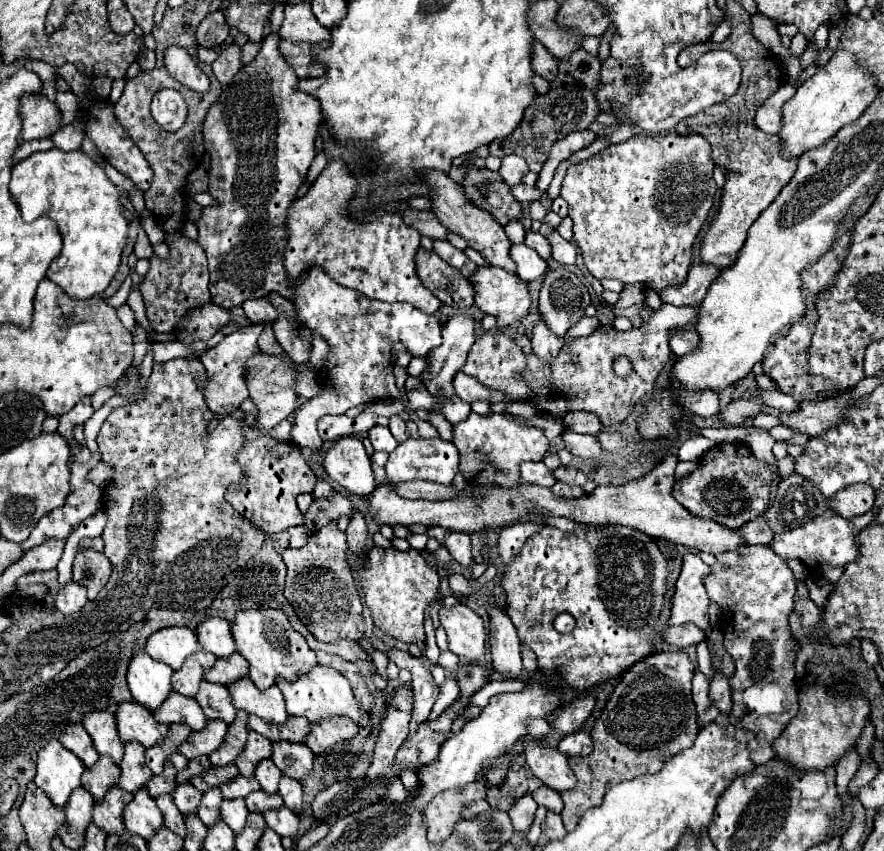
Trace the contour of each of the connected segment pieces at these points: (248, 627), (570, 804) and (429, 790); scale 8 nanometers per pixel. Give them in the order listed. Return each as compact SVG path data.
M244 610L236 614L232 624L232 636L236 642L236 652L242 654L250 664L250 680L258 690L268 690L280 678L286 682L296 682L318 664L316 654L306 644L306 638L292 628L282 610Z
M684 650L676 652L654 652L642 660L638 660L632 668L628 668L618 682L614 684L614 690L602 710L602 714L596 718L592 728L594 738L594 750L588 756L574 756L570 758L570 766L574 776L578 778L576 786L570 790L560 792L560 798L564 802L562 820L566 830L574 830L582 814L594 806L600 806L600 792L604 792L608 782L622 782L632 780L640 774L654 774L658 772L668 758L678 754L684 748L690 748L700 732L698 724L698 712L690 696L690 682L694 676L694 664L690 656Z
M528 684L518 694L496 694L490 698L490 704L482 708L480 716L472 722L466 722L460 734L452 734L442 746L440 754L434 762L420 766L416 772L418 776L418 790L416 794L408 794L406 804L410 808L416 808L424 814L428 804L436 794L442 794L446 790L460 790L472 782L478 782L492 760L506 754L522 736L524 736L524 718L530 716L546 716L550 710L556 710L560 704L560 694L546 694L546 686L540 684Z

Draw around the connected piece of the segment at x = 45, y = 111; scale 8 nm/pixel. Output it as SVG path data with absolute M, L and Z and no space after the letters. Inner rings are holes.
M26 94L20 102L20 112L24 118L24 134L20 140L50 138L62 128L62 112L56 102L50 102L44 94Z

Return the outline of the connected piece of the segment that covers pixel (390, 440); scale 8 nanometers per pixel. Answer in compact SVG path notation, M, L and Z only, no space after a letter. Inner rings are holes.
M374 426L374 428L370 428L368 438L370 438L374 450L382 450L382 452L388 452L388 454L398 446L396 438L390 434L390 430L386 426Z

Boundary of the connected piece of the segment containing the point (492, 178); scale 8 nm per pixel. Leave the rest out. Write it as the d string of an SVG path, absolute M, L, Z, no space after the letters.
M470 164L462 188L466 192L466 198L476 208L490 212L502 226L512 220L522 220L524 216L522 204L512 196L510 186L500 178L498 172Z

